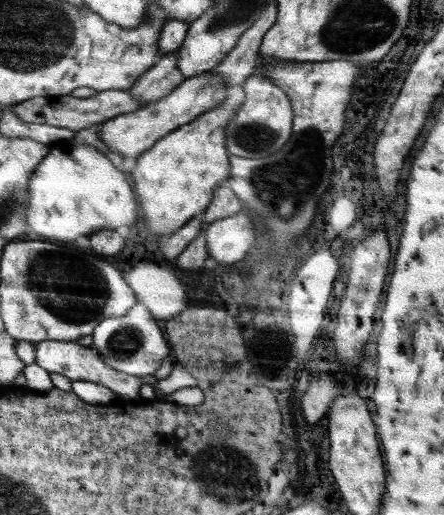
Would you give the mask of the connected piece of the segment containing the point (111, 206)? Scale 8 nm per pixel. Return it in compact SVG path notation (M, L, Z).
M66 140L50 146L49 153L39 162L28 183L28 210L25 222L30 233L39 233L45 239L73 241L81 235L91 235L102 229L116 230L137 223L137 199L125 174L103 153L93 146Z

